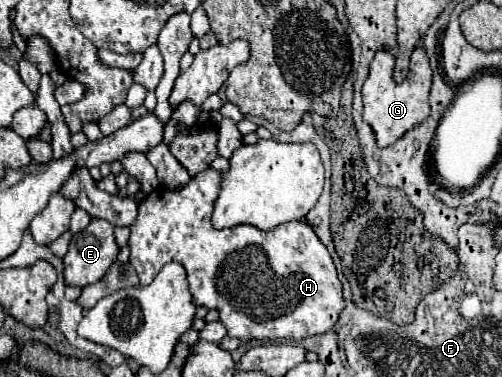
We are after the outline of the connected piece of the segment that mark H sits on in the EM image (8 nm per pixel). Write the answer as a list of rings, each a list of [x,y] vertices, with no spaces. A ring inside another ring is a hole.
[[[209,168],[193,176],[191,182],[179,190],[153,190],[139,204],[139,216],[131,226],[129,236],[129,262],[137,270],[141,284],[149,284],[167,262],[179,262],[187,272],[193,304],[217,310],[219,322],[227,328],[227,334],[239,340],[301,340],[333,328],[345,302],[335,264],[327,248],[317,240],[313,228],[309,228],[307,222],[287,222],[269,232],[247,224],[229,230],[215,230],[211,226],[211,212],[217,184],[221,184],[221,176],[217,170]]]

